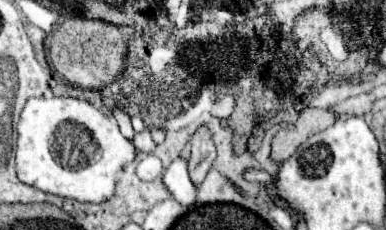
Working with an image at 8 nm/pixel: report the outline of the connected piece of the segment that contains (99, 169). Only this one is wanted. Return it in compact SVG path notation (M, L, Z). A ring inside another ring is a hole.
M75 97L29 99L17 135L17 177L41 191L85 203L107 201L115 191L115 173L135 159L135 147L121 135L117 121Z

